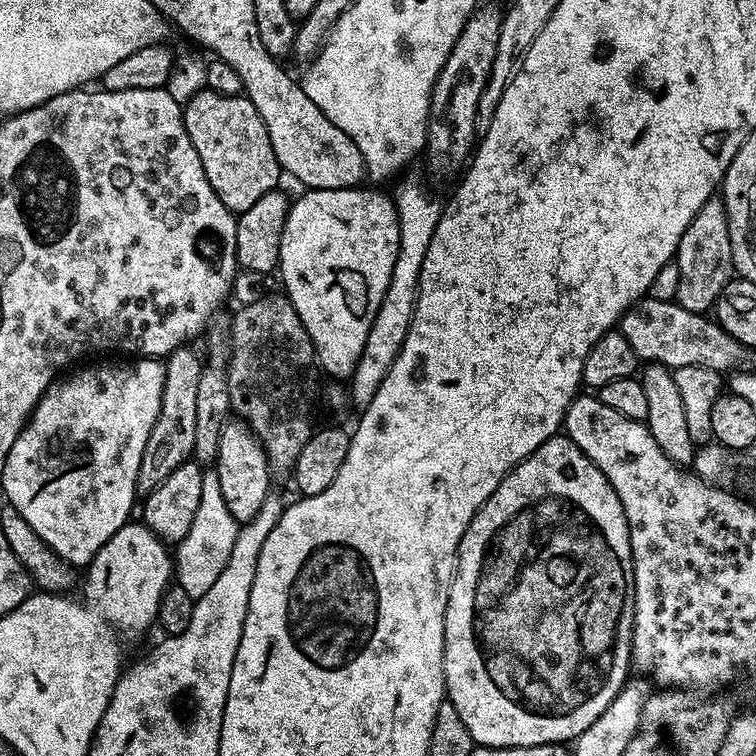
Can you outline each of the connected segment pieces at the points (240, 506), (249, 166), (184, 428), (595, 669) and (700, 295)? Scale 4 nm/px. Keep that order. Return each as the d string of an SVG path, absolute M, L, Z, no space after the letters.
M229 418L222 426L222 438L218 440L218 454L214 461L214 471L218 474L218 482L222 486L222 499L230 514L239 524L245 524L254 514L258 514L262 502L270 494L268 483L274 480L268 470L268 459L259 438L251 432L239 418Z
M201 90L194 93L188 101L183 105L184 125L186 126L186 134L190 134L190 142L194 142L194 150L198 150L198 158L202 158L202 170L206 170L206 178L210 182L210 186L214 190L214 194L218 194L218 198L225 204L234 214L239 214L250 210L250 206L254 206L254 202L258 202L258 198L262 198L262 194L273 191L277 187L276 184L282 177L282 169L278 158L274 154L274 146L270 146L270 134L266 134L266 122L262 122L262 114L258 114L258 110L254 110L254 102L250 102L247 96L241 94L238 96L223 96L211 90Z
M191 347L177 348L167 357L163 365L166 370L166 382L162 386L162 406L158 410L158 418L154 422L154 430L150 430L150 438L146 438L146 450L142 450L142 462L138 462L138 478L136 491L147 494L154 491L166 477L182 462L193 459L194 426L196 424L196 399L198 399L198 378L200 377L201 357L192 353Z
M566 434L554 435L546 442L542 442L542 446L538 446L538 450L534 450L524 461L520 464L516 464L509 470L506 474L506 478L502 478L502 482L498 482L494 494L490 494L490 498L486 498L486 502L482 502L482 506L474 514L474 518L470 518L470 526L466 526L466 534L462 534L460 550L456 554L456 571L452 577L452 585L448 588L448 605L444 611L444 626L442 629L442 635L444 637L444 686L446 689L446 699L452 703L454 710L458 710L459 716L462 717L462 722L466 722L466 730L470 730L473 745L476 746L483 746L485 748L505 748L506 746L564 744L565 741L575 741L577 736L582 735L582 733L600 717L602 710L606 710L606 706L610 706L612 699L615 698L620 692L620 689L624 687L626 677L629 675L627 672L630 672L630 661L632 659L633 626L634 566L632 565L630 526L626 522L626 510L622 510L622 502L618 498L614 486L610 486L610 482L604 477L602 470L598 470L598 466L594 466L594 462L590 462L590 458L586 458L586 454L582 454L582 450L579 446Z
M723 199L708 200L702 210L698 210L690 226L686 226L682 242L678 242L674 263L678 266L676 303L691 312L711 313L716 307L718 294L722 294L722 290L734 276L730 230Z

